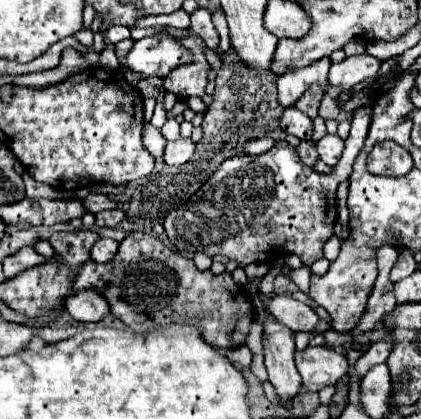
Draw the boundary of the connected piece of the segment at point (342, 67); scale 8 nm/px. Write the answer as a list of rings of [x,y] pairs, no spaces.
[[[368,53],[346,57],[340,63],[332,63],[328,79],[330,79],[330,87],[336,91],[336,99],[352,91],[356,83],[374,77],[378,69],[380,69],[380,61]]]

